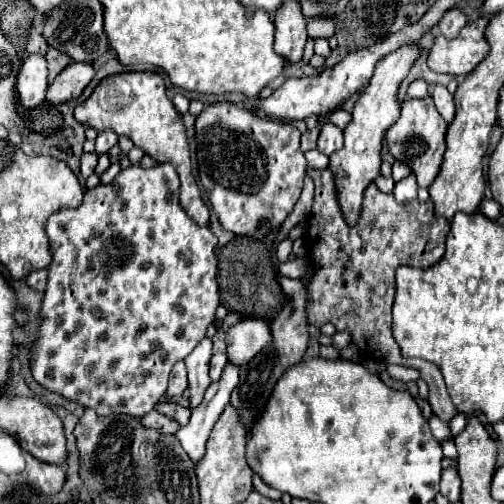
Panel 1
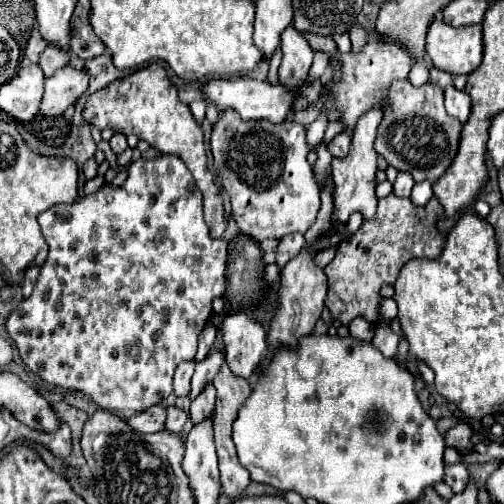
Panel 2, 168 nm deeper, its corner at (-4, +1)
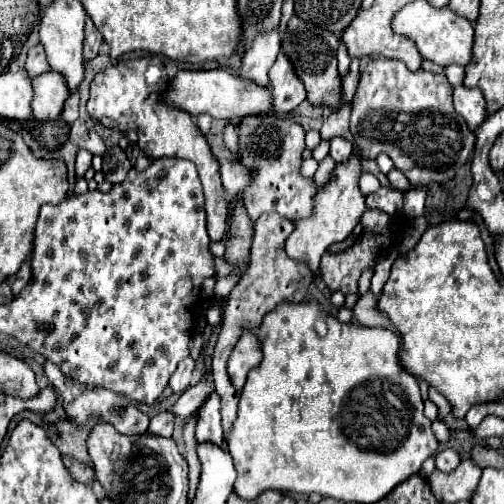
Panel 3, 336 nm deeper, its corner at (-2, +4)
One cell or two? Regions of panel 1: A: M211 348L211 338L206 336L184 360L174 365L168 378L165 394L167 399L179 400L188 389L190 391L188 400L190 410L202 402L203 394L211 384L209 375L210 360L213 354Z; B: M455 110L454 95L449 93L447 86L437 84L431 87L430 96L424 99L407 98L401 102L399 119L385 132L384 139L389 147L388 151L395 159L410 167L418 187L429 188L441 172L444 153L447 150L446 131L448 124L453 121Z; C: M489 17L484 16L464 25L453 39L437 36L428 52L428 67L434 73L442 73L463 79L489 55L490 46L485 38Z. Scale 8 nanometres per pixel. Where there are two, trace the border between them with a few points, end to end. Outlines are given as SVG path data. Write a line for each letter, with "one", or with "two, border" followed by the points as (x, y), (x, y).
A: two, border (184, 360), (187, 374), (188, 388)
B: two, border (430, 95), (436, 111), (447, 124)
C: one

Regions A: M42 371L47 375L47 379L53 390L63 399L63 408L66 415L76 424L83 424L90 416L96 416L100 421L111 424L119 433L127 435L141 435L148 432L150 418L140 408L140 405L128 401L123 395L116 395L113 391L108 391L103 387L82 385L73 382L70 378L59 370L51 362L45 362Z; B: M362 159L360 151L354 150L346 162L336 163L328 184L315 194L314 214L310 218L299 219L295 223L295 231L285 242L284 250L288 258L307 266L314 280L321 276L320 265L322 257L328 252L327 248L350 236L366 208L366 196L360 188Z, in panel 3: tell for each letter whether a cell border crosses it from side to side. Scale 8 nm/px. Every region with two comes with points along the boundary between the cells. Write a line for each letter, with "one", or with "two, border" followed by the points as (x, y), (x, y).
A: one
B: one

